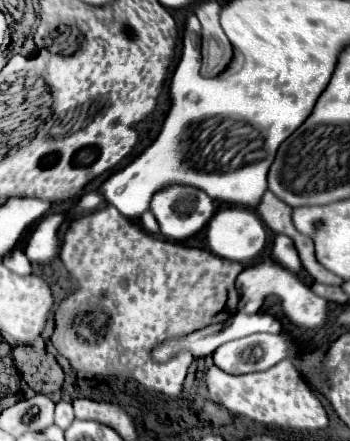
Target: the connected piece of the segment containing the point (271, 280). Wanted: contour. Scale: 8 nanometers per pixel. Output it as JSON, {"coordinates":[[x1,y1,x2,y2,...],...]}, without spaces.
{"coordinates":[[265,259,263,265,257,267,245,267,243,273,239,273,235,281,237,293,239,293,239,309,245,313,257,313,265,301,265,297,275,295,281,301,281,311,283,315,297,327,303,327,307,331,323,331,329,325,327,319,327,301,319,295,315,295,299,277,287,273,273,261]]}

